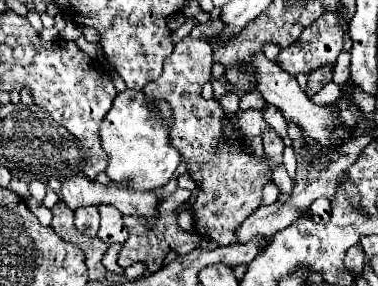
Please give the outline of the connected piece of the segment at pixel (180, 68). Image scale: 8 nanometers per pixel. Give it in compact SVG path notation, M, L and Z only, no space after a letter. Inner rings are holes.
M185 37L181 39L173 53L163 63L163 73L159 79L147 83L143 87L143 95L147 95L153 101L165 101L171 109L171 123L169 123L169 143L181 153L181 157L187 163L189 175L197 185L197 199L193 203L193 225L195 231L203 237L215 239L219 245L231 245L235 243L235 229L243 223L245 217L249 217L259 205L261 205L261 189L265 183L271 181L271 169L263 163L261 157L247 151L247 145L243 139L229 139L225 137L225 111L217 99L203 99L201 89L211 77L211 47L205 39L193 39Z

